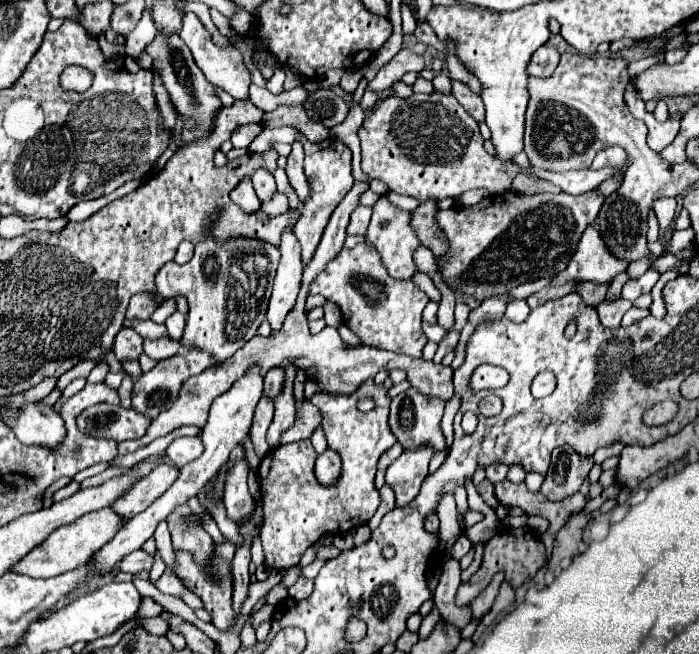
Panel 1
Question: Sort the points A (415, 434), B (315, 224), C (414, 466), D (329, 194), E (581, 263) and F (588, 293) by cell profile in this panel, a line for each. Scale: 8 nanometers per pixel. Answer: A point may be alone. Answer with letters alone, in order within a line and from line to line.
A
B D
C
E
F

